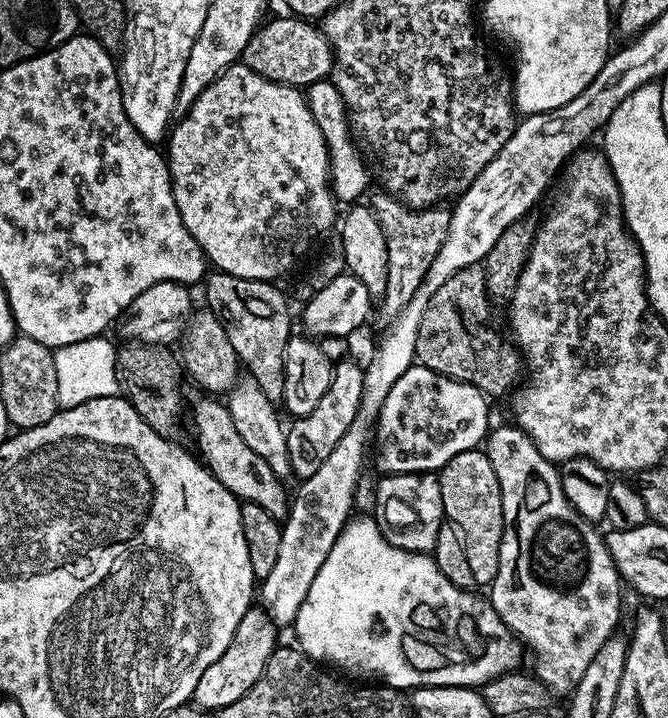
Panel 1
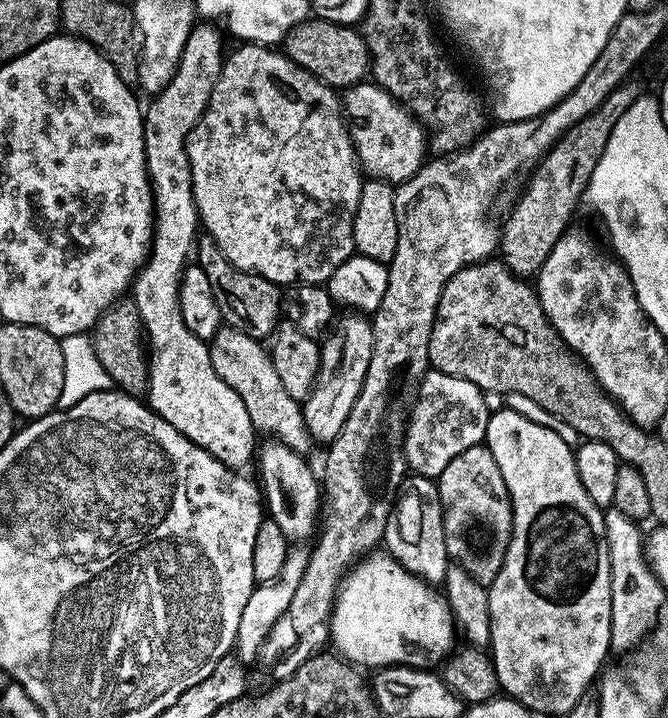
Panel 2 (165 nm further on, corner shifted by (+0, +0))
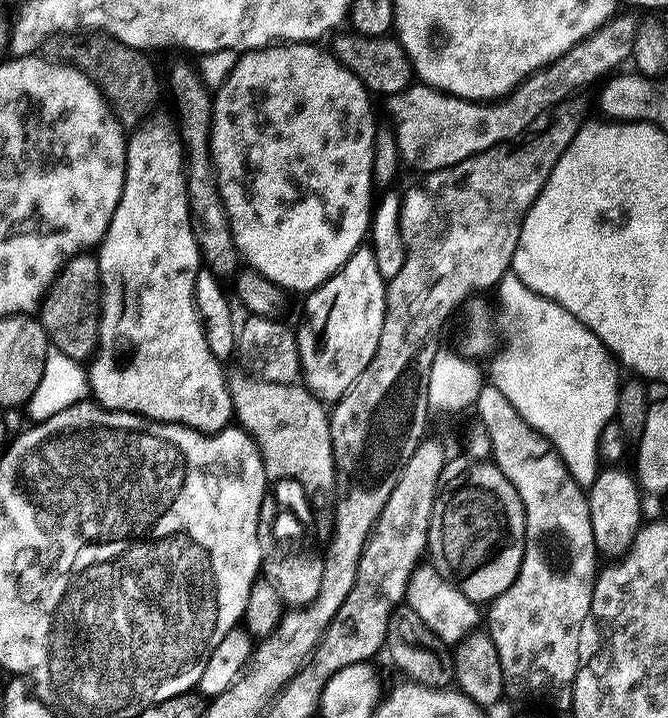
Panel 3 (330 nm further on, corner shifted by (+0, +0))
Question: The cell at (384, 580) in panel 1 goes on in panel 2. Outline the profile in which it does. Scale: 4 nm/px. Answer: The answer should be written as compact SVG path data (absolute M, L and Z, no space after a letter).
M391 554L376 555L363 557L337 593L330 621L331 647L349 664L361 669L384 670L389 666L427 669L432 666L428 664L445 655L444 647L454 633L448 601L438 600L419 577L407 572Z

